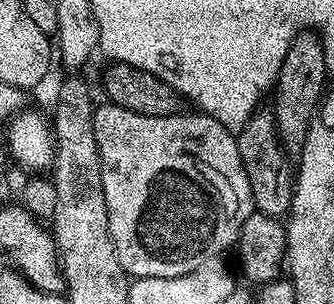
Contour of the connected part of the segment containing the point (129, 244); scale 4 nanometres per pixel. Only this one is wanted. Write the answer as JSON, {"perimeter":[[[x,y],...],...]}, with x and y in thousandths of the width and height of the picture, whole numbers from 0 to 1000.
{"perimeter":[[[305,339],[278,372],[284,414],[284,467],[296,487],[302,523],[302,572],[308,592],[308,651],[320,671],[320,743],[344,809],[344,836],[368,875],[368,888],[389,914],[524,914],[608,875],[608,862],[653,852],[665,836],[701,813],[710,773],[722,763],[728,730],[763,694],[757,681],[757,628],[751,599],[740,586],[740,559],[716,513],[716,480],[707,444],[683,434],[644,388],[611,375],[590,382],[443,382],[404,375],[353,342]]]}

